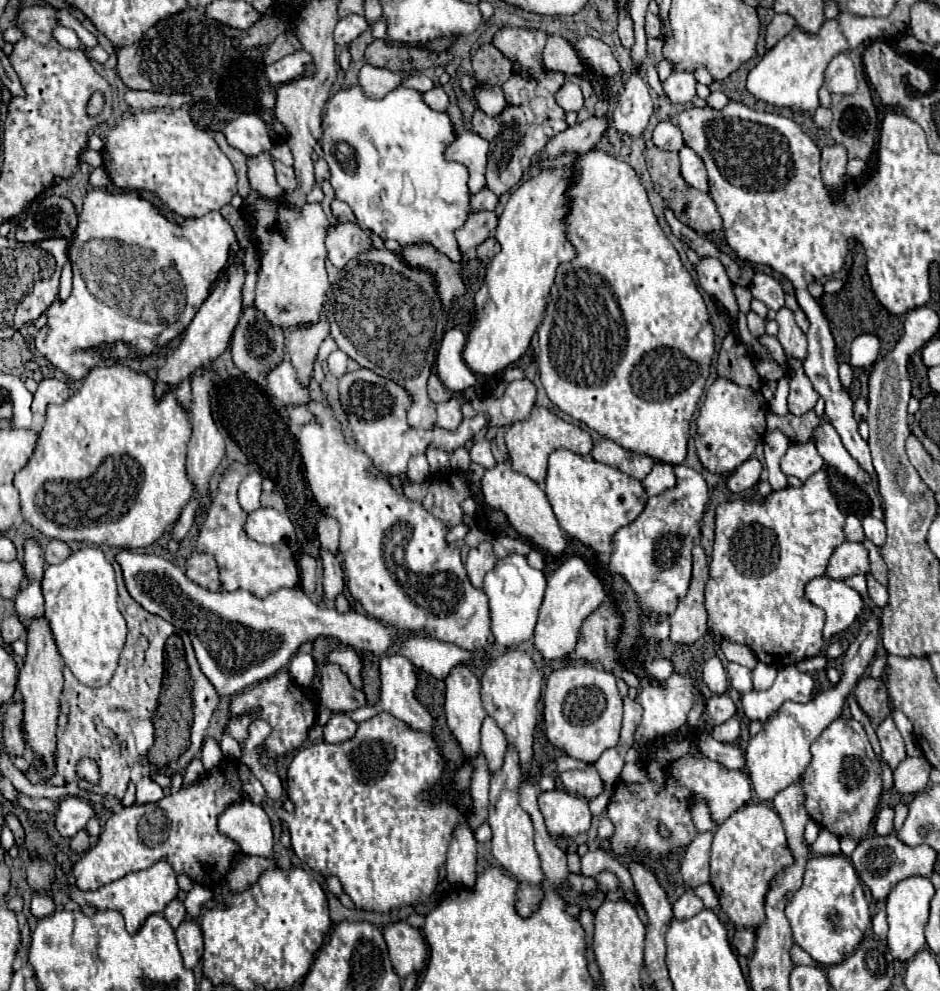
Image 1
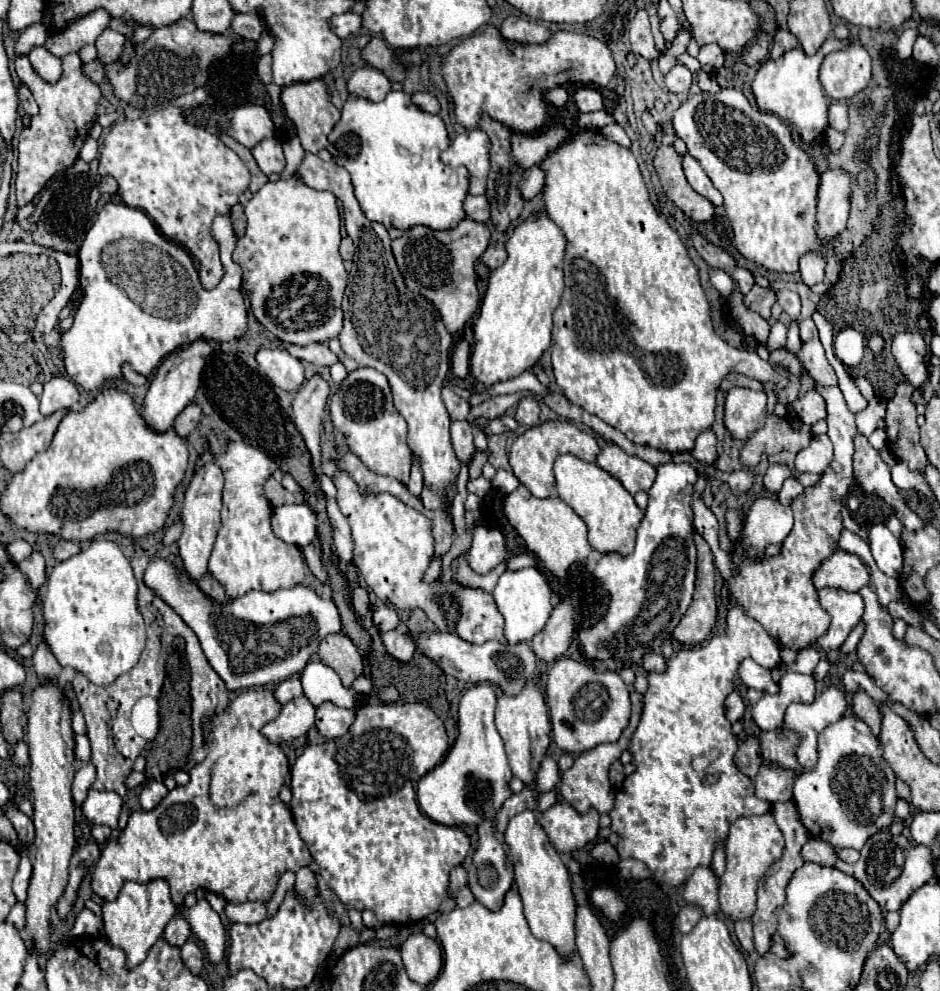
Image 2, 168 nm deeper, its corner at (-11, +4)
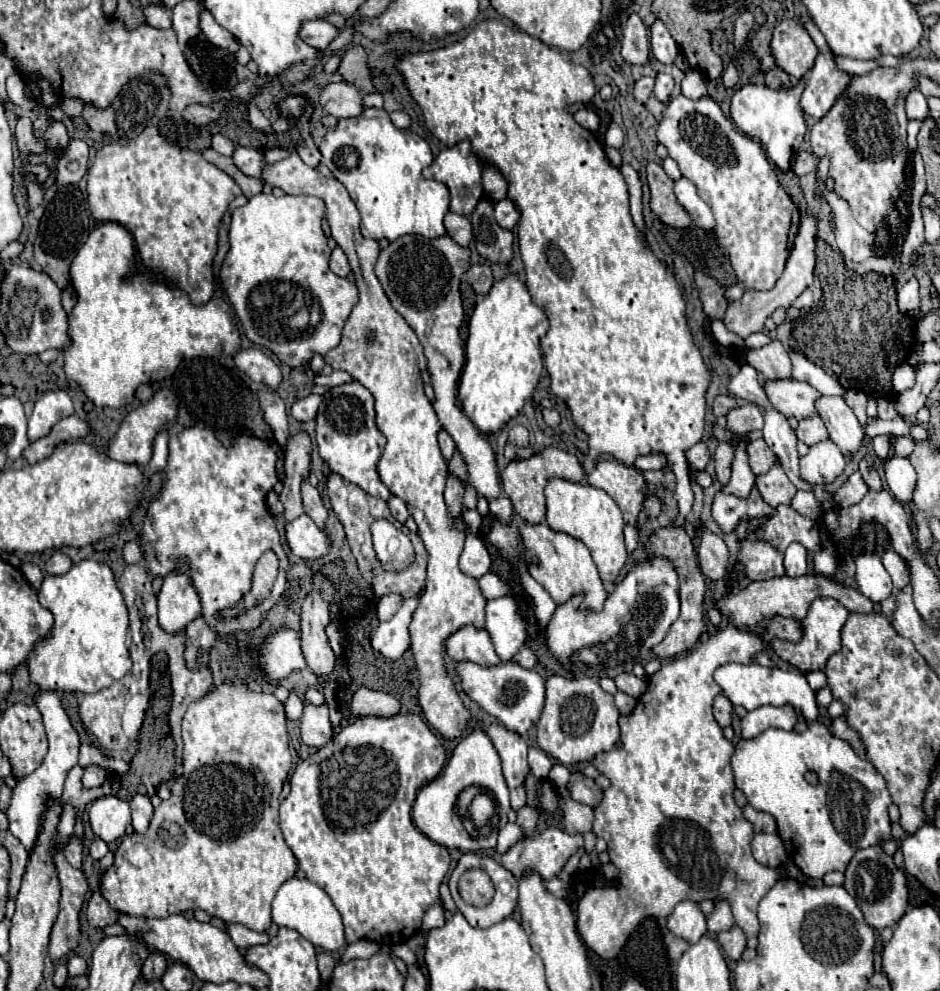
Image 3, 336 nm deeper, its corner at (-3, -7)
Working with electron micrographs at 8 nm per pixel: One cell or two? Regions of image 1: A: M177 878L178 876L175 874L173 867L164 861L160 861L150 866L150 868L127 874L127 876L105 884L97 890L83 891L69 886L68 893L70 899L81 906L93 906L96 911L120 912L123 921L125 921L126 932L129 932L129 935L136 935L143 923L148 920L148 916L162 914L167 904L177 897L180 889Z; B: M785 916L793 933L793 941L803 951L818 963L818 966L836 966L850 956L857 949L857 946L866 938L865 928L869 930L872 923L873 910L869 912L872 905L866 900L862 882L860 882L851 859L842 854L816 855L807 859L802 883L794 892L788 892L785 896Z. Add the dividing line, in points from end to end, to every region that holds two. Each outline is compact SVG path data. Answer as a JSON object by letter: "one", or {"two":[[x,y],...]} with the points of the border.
{"A":"one","B":"one"}

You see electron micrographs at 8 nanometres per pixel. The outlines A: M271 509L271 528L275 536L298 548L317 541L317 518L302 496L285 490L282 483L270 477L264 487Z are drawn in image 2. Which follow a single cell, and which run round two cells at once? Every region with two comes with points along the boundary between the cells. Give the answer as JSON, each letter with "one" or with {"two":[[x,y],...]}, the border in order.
{"A":{"two":[[302,501],[287,504],[273,507]]}}

